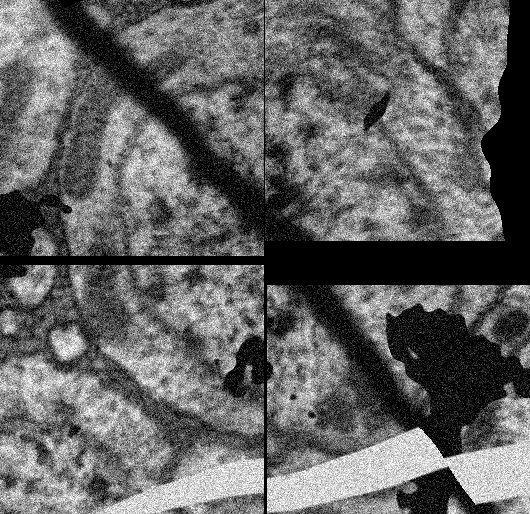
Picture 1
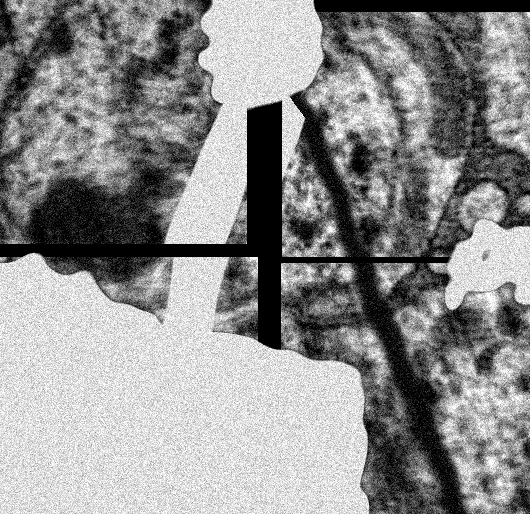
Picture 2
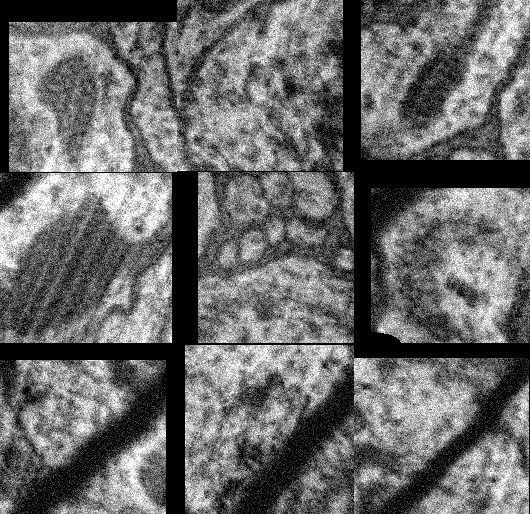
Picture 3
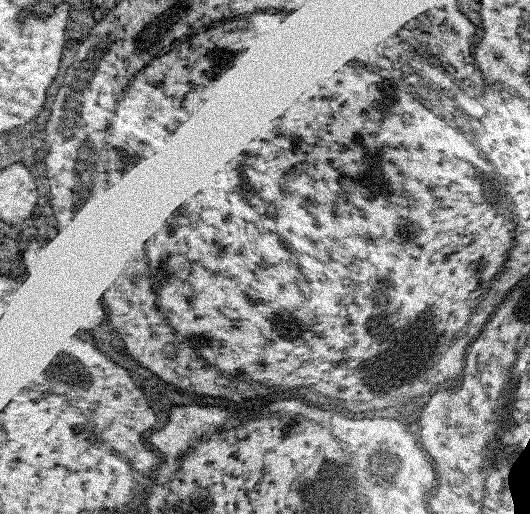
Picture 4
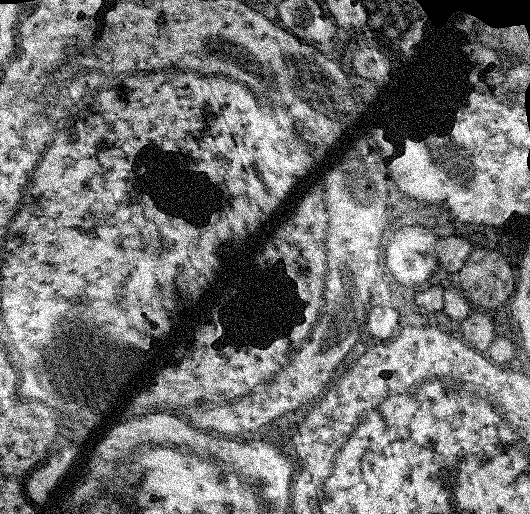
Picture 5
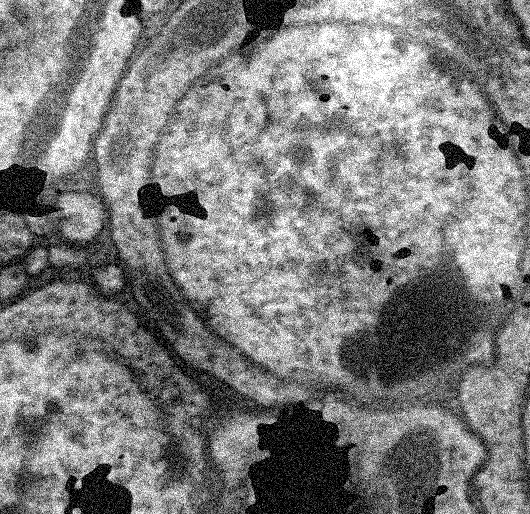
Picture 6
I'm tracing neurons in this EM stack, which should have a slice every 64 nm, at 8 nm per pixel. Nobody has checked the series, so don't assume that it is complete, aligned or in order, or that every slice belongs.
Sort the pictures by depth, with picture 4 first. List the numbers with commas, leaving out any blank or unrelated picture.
4, 2, 1, 5, 6, 3

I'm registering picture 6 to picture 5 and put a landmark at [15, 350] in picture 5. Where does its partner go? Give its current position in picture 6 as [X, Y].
[498, 308]

